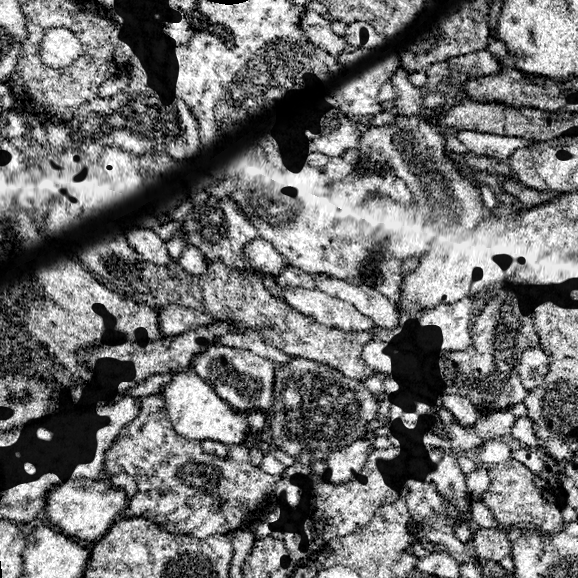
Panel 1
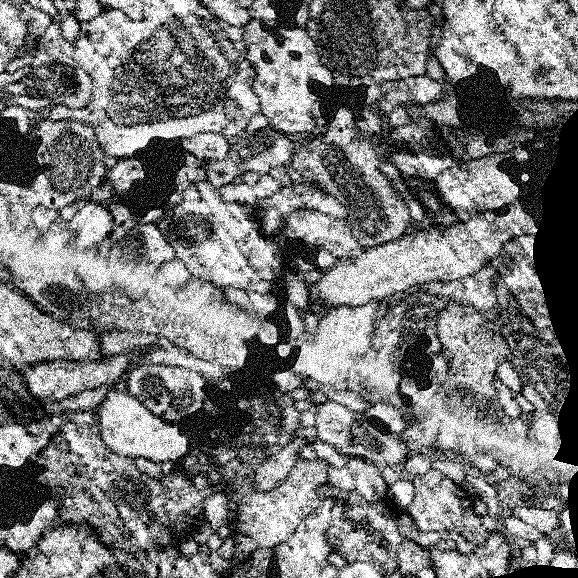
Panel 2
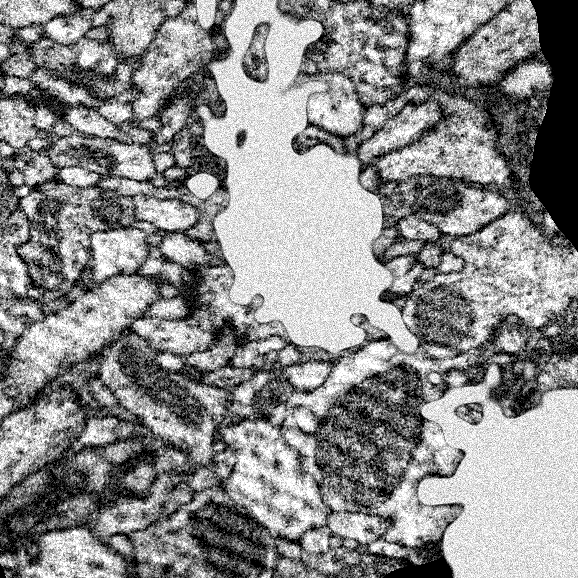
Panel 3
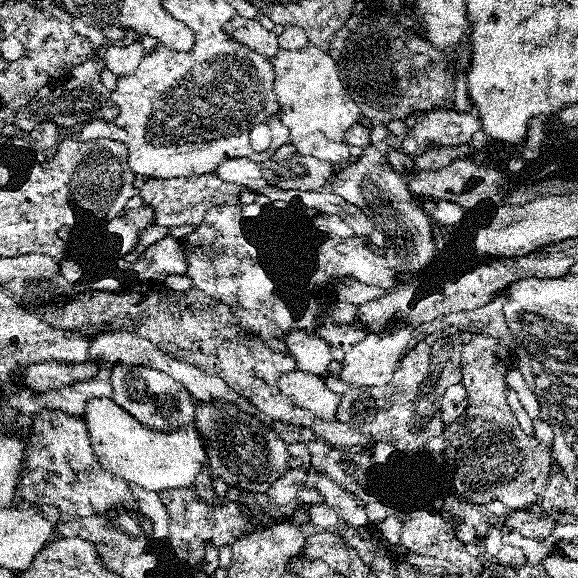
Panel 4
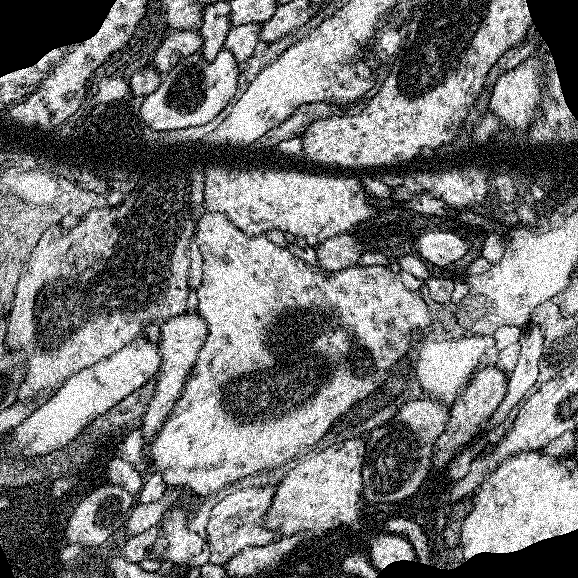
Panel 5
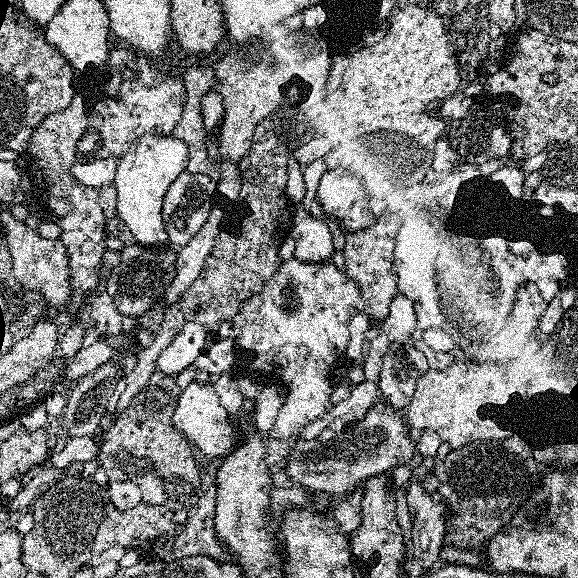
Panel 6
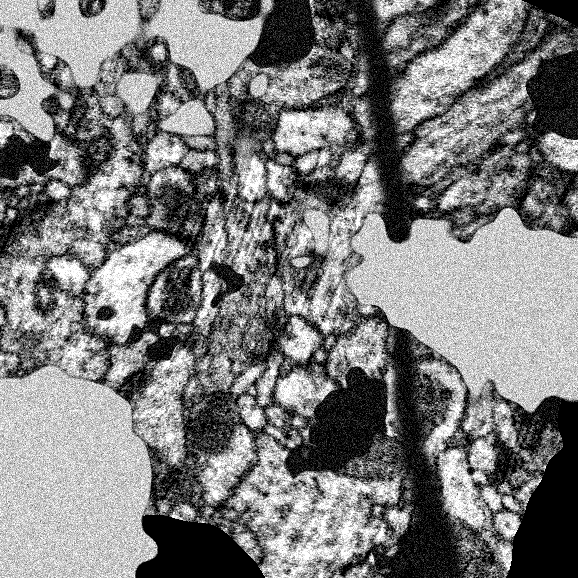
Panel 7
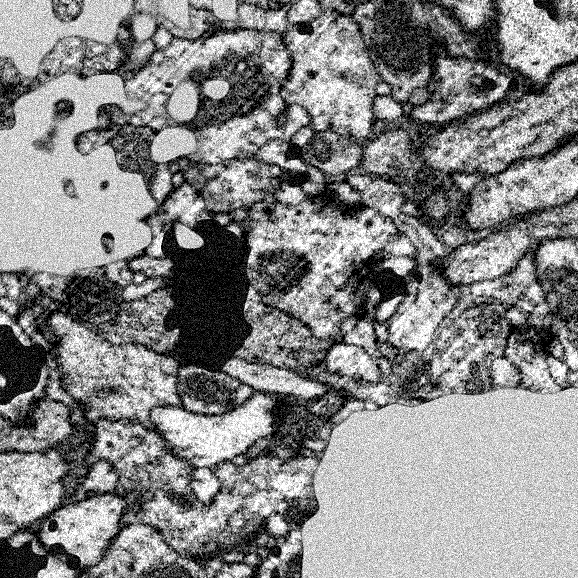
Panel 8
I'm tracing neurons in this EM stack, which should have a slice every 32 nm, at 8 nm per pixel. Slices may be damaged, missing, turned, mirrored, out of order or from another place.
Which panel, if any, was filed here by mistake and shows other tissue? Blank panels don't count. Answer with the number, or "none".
5

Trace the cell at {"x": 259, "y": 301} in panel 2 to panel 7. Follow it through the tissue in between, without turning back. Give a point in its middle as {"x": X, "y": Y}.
{"x": 282, "y": 179}

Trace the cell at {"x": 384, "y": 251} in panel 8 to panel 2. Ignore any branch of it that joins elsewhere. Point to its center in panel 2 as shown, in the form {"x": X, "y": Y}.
{"x": 222, "y": 241}

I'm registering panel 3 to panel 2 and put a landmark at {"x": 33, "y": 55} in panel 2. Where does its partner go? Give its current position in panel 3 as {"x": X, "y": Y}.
{"x": 514, "y": 404}

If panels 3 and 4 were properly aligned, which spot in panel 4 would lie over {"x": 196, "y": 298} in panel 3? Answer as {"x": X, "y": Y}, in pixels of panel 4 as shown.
{"x": 317, "y": 292}

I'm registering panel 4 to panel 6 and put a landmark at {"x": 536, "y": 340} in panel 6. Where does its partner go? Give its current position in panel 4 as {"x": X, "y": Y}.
{"x": 262, "y": 22}

